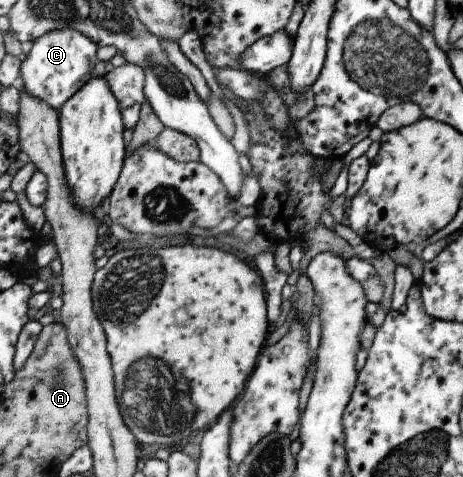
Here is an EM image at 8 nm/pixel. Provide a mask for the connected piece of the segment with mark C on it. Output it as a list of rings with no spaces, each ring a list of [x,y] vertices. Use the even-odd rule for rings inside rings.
[[[76,29],[50,30],[33,41],[26,51],[26,58],[20,67],[20,85],[30,96],[36,96],[48,106],[58,109],[93,77],[92,72],[98,62],[98,48],[97,43]]]

